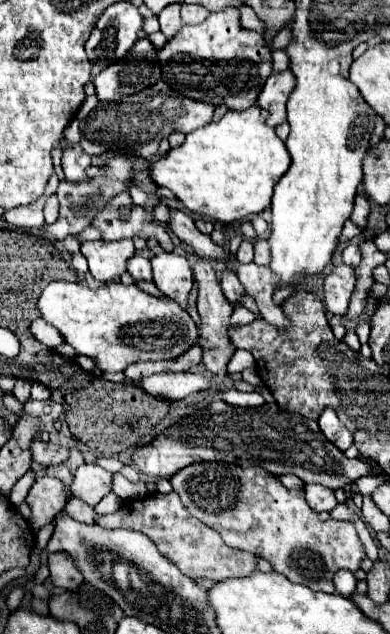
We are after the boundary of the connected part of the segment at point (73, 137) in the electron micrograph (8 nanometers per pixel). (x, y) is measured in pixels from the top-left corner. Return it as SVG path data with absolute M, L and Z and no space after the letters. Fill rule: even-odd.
M72 119L67 125L64 136L66 138L66 147L72 147L80 141L81 133L78 119Z

